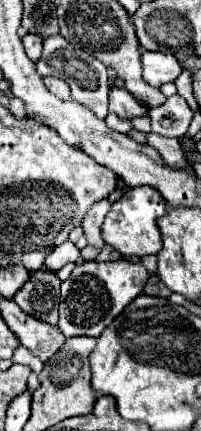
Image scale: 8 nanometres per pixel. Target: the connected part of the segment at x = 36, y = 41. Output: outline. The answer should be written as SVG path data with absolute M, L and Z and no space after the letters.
M26 33L22 37L24 41L24 49L26 49L26 55L32 59L32 61L38 61L40 59L40 53L42 53L42 37L40 35L34 35L34 33Z

